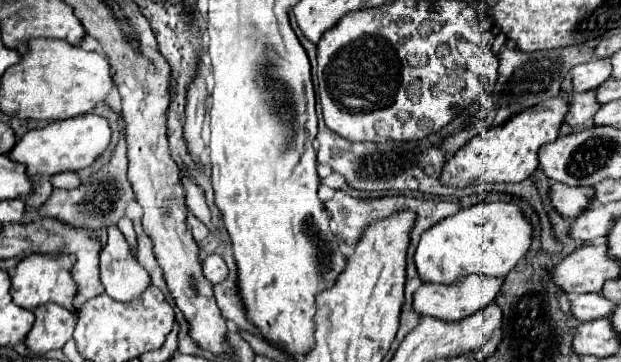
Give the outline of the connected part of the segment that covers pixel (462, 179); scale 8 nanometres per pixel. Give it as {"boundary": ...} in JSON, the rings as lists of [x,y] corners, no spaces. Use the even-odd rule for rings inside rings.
{"boundary":[[[568,94],[552,96],[538,106],[532,106],[516,116],[512,116],[508,122],[500,126],[488,128],[484,134],[474,136],[470,142],[448,160],[448,164],[442,170],[442,182],[448,186],[464,188],[468,184],[480,184],[480,182],[520,182],[526,180],[536,168],[538,168],[538,150],[542,144],[548,144],[550,140],[558,138],[560,124],[564,122],[568,114]]]}

